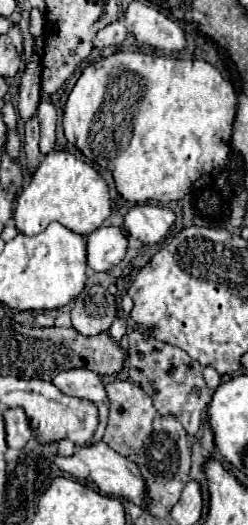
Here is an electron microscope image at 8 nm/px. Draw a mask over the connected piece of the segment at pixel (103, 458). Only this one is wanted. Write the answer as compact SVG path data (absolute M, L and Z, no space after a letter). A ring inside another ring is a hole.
M103 441L95 443L95 445L85 445L85 447L77 447L75 455L73 457L53 457L53 463L71 473L73 477L77 479L83 479L83 481L89 481L91 485L95 485L103 495L117 495L117 497L123 497L131 503L135 503L137 507L145 509L145 495L147 495L147 485L145 485L145 479L139 471L139 467L129 461L127 457L111 451Z

